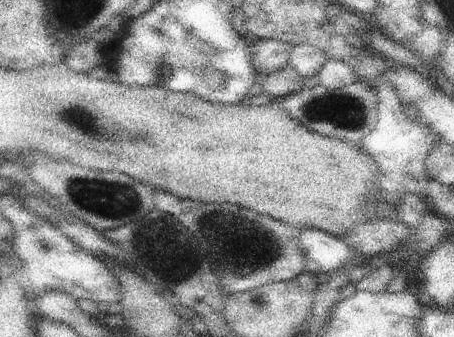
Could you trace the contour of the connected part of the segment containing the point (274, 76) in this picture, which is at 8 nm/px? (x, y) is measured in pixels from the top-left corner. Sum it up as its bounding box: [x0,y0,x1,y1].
[263,64,305,100]

